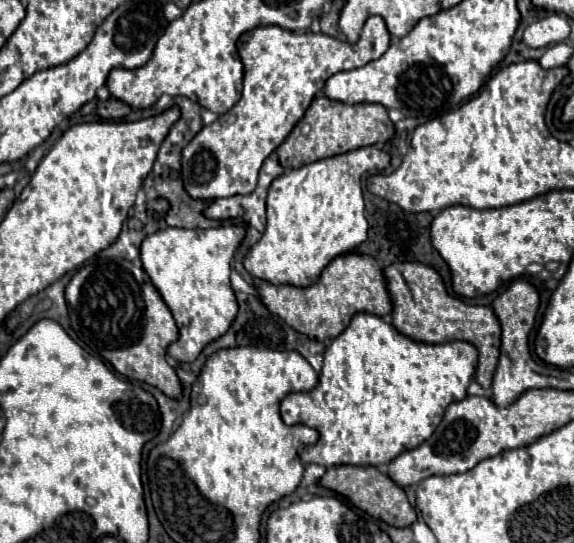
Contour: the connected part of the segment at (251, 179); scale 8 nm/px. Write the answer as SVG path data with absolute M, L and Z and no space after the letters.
M369 17L359 41L355 45L349 45L345 41L339 41L335 37L329 37L325 33L305 33L305 31L289 31L281 29L277 25L269 27L257 27L253 31L247 31L237 41L237 51L241 57L241 63L245 67L243 75L243 95L235 103L233 109L229 109L225 115L221 115L215 123L205 125L191 143L183 149L183 183L185 189L193 199L217 199L217 197L231 197L231 195L247 195L257 185L257 175L261 163L277 149L277 145L283 143L283 139L291 133L295 123L305 115L307 107L311 105L315 93L323 89L325 81L345 69L357 69L367 65L373 59L379 59L387 47L389 47L389 31L381 17Z

